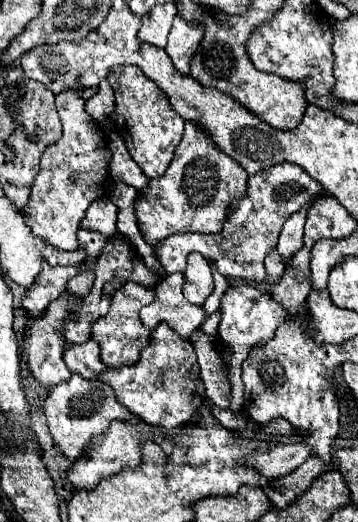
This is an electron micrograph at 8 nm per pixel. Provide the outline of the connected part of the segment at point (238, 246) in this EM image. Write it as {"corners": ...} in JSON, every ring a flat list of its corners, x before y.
{"corners":[[277,164,275,168,257,172,247,180,247,194,243,196,249,206,229,206,227,220,219,234,175,234,155,246,155,256,163,274,183,272,187,254,199,252,225,278,239,278,257,284,265,282,267,274,263,260,277,246,283,222,319,192,323,192,319,182,311,180,311,176,307,176,301,168,295,168,295,164]]}

